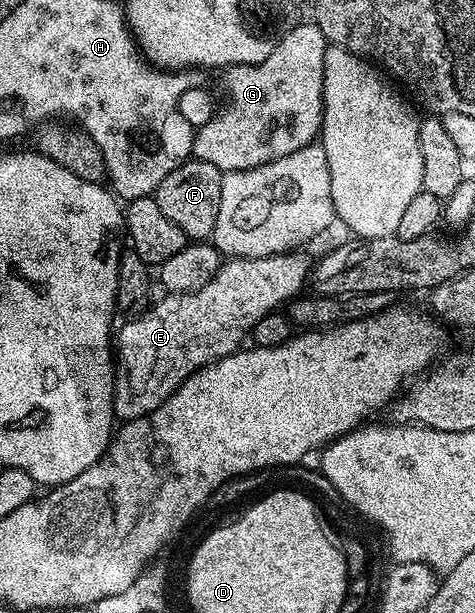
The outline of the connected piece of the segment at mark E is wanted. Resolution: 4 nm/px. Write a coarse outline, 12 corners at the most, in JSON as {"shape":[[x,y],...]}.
{"shape":[[304,250],[225,259],[118,332],[115,419],[149,416],[301,293]]}

